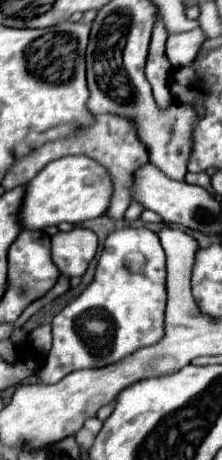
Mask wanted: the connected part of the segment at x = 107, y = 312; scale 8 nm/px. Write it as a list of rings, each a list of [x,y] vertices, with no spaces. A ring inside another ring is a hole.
[[[122,227],[104,241],[104,251],[92,283],[52,319],[52,349],[38,379],[58,383],[72,371],[104,367],[140,347],[154,345],[164,335],[166,255],[158,233],[146,227]]]

